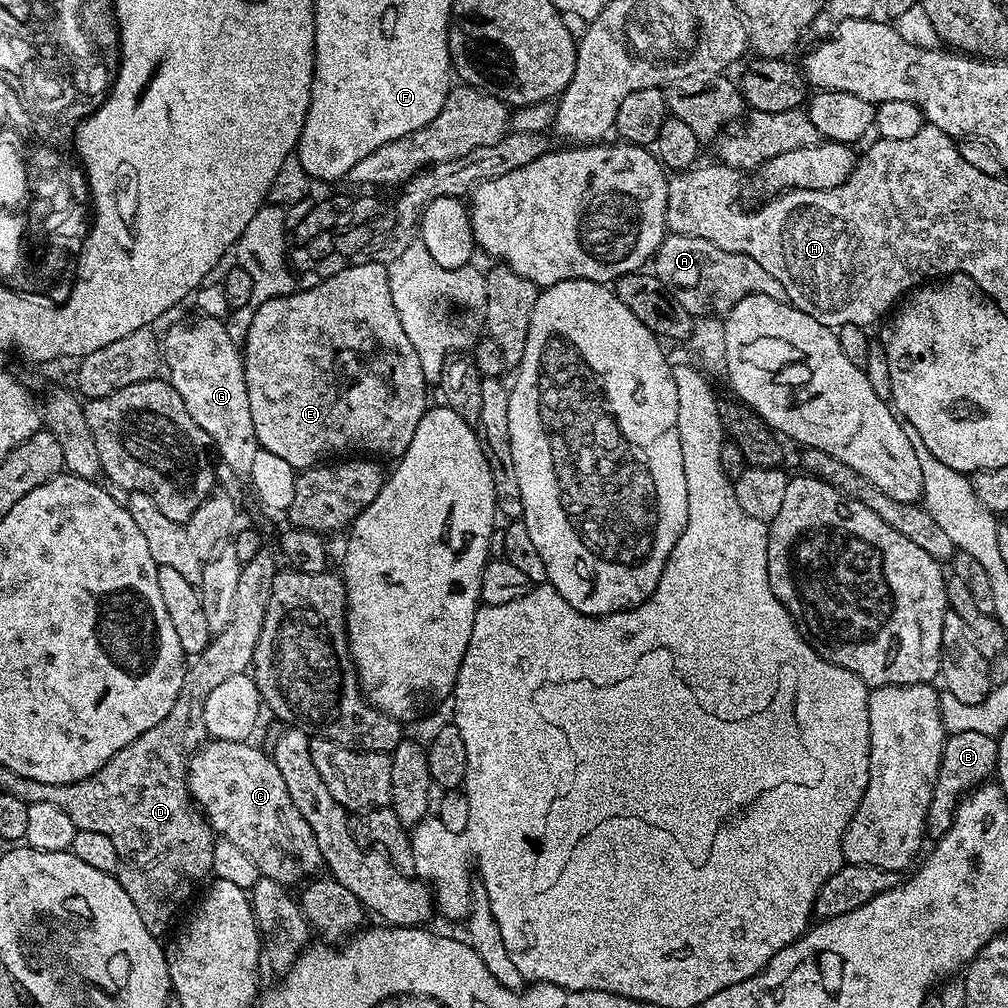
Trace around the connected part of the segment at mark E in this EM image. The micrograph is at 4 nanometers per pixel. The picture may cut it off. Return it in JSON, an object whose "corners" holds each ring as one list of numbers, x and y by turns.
{"corners":[[366,262,365,265,349,263,348,268,340,268,333,276,325,275,318,286,300,288,289,296,279,296,270,302,262,302,256,308,254,322,242,342,246,390,250,394,250,418,254,418,254,434,261,449,276,454,288,462,295,470,303,470,319,465,325,458,332,458,335,452,348,454,376,454,399,457,410,446,410,438,416,432,418,422,429,407,429,385,422,374,422,365,418,362,418,353,410,346,402,322,398,322,398,310,394,310,394,298,390,298,390,278,387,267,378,262]]}

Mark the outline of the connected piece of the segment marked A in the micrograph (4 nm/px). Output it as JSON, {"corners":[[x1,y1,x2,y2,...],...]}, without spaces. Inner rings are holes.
{"corners":[[677,232,665,235,664,240,658,246,656,255,650,261,650,268,660,280,663,291,673,298,689,292,747,292,749,296,753,293,778,292,784,296,782,282,778,282,774,274,766,274,766,270,762,270,762,266,758,266,754,258,746,258,746,254,734,254,722,250,714,246,714,242,706,242,706,238,690,238,686,234]]}

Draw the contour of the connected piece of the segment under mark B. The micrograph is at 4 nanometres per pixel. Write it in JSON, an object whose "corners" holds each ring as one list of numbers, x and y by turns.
{"corners":[[967,731,954,733,944,741,944,749,940,755,938,778,932,787,932,797,928,807,926,836,929,841,940,840,950,830,952,820,956,817,956,805,973,791,985,783,996,770,997,737]]}

